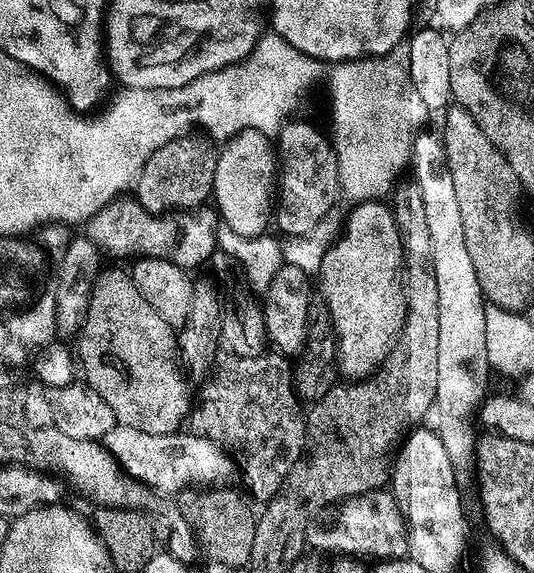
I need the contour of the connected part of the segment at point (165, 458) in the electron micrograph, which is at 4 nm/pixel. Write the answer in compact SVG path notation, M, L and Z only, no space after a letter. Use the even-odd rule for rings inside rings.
M117 424L110 428L110 432L106 432L102 443L125 473L156 492L161 490L164 494L176 496L185 488L212 488L227 483L224 481L231 476L234 467L228 451L220 449L216 443L199 433L191 433L181 433L179 436L151 434Z

